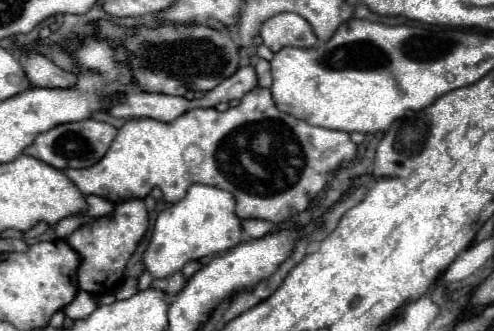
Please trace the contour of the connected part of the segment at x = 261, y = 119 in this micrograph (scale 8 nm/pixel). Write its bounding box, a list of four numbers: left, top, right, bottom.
[62,88,356,224]

